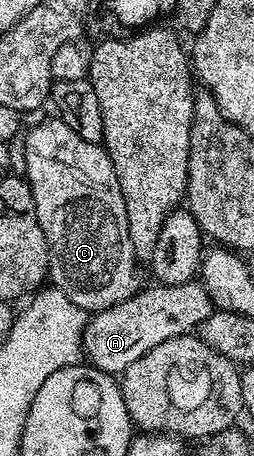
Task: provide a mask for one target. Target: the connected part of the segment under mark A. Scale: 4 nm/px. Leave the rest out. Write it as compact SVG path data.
M196 279L185 284L161 284L156 287L142 287L131 298L102 312L92 313L86 319L81 346L84 359L92 367L110 374L125 372L135 358L143 358L147 350L155 350L159 342L200 329L201 323L214 311L209 291Z

